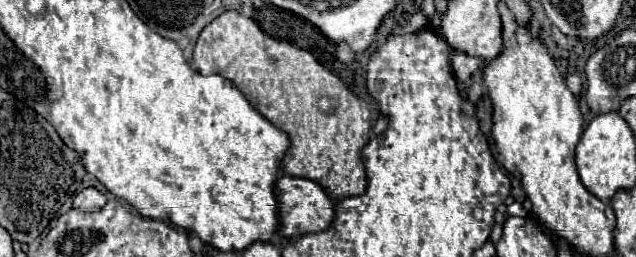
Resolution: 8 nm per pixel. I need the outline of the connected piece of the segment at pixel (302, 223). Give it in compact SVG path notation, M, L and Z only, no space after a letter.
M281 176L275 182L275 198L277 198L277 214L279 214L279 234L285 238L293 238L293 236L303 236L303 234L311 234L311 232L321 232L325 230L335 216L333 210L333 202L331 198L325 194L325 190L307 178L295 178L295 176Z

